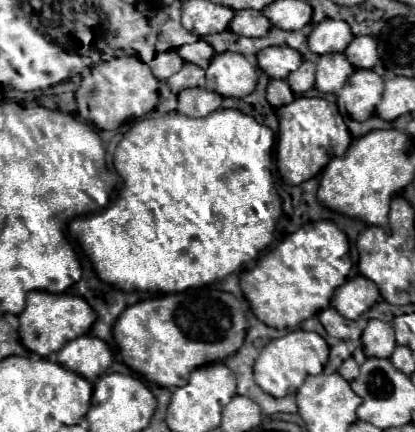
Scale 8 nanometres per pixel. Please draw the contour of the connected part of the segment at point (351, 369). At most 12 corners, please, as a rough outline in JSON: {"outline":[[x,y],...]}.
{"outline":[[352,357],[340,365],[346,381],[358,377],[358,363]]}

